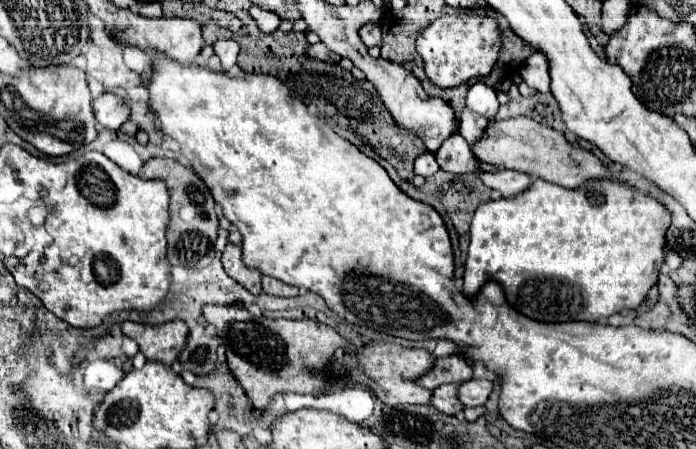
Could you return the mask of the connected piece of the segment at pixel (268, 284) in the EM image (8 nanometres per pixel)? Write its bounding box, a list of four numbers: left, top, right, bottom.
[262,275,298,297]

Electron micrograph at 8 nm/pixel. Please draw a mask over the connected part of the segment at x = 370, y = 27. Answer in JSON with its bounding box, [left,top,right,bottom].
[360,23,382,47]

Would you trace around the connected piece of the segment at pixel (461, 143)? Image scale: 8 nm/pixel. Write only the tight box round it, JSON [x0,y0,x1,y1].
[436,135,480,175]

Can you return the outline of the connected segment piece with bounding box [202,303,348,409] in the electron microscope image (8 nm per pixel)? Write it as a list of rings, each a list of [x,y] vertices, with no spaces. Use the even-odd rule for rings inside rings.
[[[204,305],[204,319],[216,327],[220,343],[226,345],[226,361],[230,373],[238,377],[246,397],[256,409],[266,409],[272,395],[282,391],[318,395],[328,387],[326,365],[338,349],[346,349],[342,339],[332,327],[314,319],[268,319],[256,317],[244,305]]]

